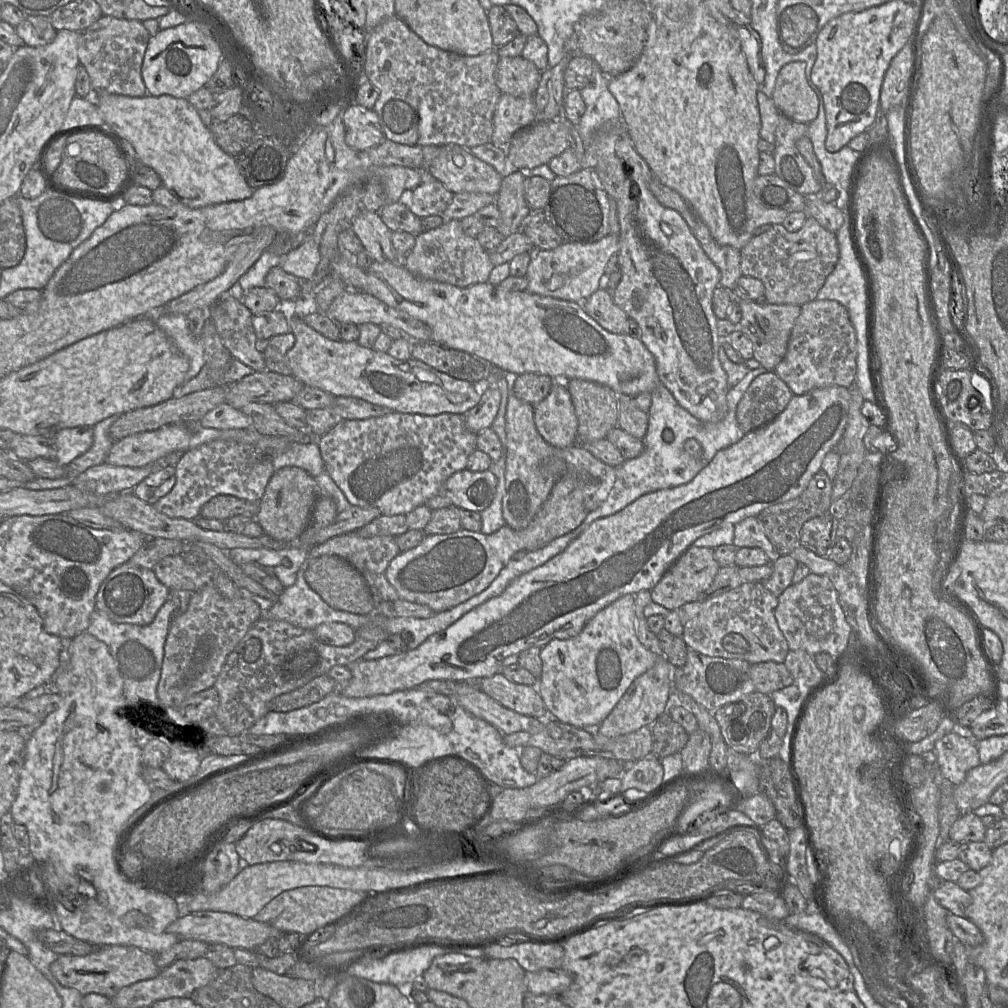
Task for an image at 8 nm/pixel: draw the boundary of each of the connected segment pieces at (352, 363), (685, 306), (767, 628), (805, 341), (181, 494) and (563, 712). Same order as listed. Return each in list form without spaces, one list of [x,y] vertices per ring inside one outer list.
[[[290,308],[286,318],[295,336],[294,346],[286,353],[291,375],[304,385],[321,389],[334,397],[360,398],[402,413],[463,415],[479,402],[484,392],[481,382],[478,382],[481,384],[478,391],[474,383],[456,379],[413,358],[398,360],[387,352],[365,348],[357,341],[330,340],[308,326]]]
[[[623,121],[607,124],[594,136],[585,151],[584,167],[595,169],[609,200],[615,200],[617,205],[622,278],[612,292],[614,302],[641,328],[641,342],[655,358],[660,382],[678,404],[702,422],[721,421],[728,411],[729,386],[719,360],[718,318],[712,308],[713,292],[720,286],[719,269],[704,252],[681,214],[662,205],[650,191],[649,183],[654,174],[636,150]]]
[[[744,582],[709,599],[686,603],[677,608],[676,613],[683,625],[682,639],[689,649],[711,657],[741,659],[750,664],[769,661],[782,663],[790,649],[775,617],[777,605],[778,597],[767,590],[762,582]]]
[[[815,299],[801,307],[787,352],[773,371],[788,385],[793,395],[831,385],[849,388],[855,382],[856,355],[856,333],[848,310],[834,300]]]
[[[214,440],[181,453],[175,468],[175,485],[153,506],[170,518],[186,520],[196,519],[201,507],[220,494],[259,502],[274,473],[273,458],[249,445],[227,440]]]
[[[626,594],[605,608],[601,609],[593,618],[591,618],[583,627],[582,631],[568,639],[552,639],[545,646],[540,649],[540,658],[542,661],[541,675],[537,684],[538,691],[545,703],[549,718],[558,720],[560,722],[575,726],[582,729],[595,729],[612,711],[625,691],[631,683],[647,670],[652,668],[657,660],[658,655],[646,649],[638,640],[635,630],[635,614],[634,614],[635,594]]]

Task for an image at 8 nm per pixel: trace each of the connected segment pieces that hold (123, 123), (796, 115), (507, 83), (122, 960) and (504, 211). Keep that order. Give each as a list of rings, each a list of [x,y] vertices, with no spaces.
[[[109,94],[94,95],[94,100],[96,101],[96,105],[98,106],[105,121],[105,125],[102,125],[104,126],[103,128],[108,128],[116,132],[132,150],[138,165],[143,164],[151,167],[160,176],[162,185],[169,190],[169,192],[177,199],[179,203],[190,208],[201,208],[219,203],[245,200],[250,198],[254,193],[255,190],[247,184],[243,175],[239,171],[235,157],[223,152],[216,144],[209,128],[202,123],[198,110],[187,99],[175,98],[170,95],[129,97],[119,94]]]
[[[793,61],[784,65],[777,76],[771,98],[781,114],[796,122],[809,124],[818,115],[819,101],[807,81],[805,70],[806,62],[803,61]]]
[[[522,55],[500,57],[496,69],[496,83],[502,94],[516,97],[534,96],[542,76],[542,71]]]
[[[131,945],[98,947],[85,956],[59,955],[51,964],[50,970],[63,986],[74,988],[83,996],[98,993],[109,998],[122,988],[138,981],[155,978],[161,972],[153,954]]]
[[[518,170],[503,177],[496,205],[501,213],[497,230],[505,238],[520,231],[523,220],[531,212],[524,196],[524,183],[527,175],[527,172]]]

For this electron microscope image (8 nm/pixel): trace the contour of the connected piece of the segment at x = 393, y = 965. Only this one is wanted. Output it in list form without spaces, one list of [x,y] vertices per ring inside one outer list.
[[[424,947],[382,958],[360,958],[348,969],[348,976],[395,985],[410,998],[413,992],[412,982],[423,977],[437,956],[446,953],[449,951],[443,948]]]

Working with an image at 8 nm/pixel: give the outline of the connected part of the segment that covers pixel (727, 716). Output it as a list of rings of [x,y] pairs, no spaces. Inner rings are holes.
[[[754,691],[715,710],[714,718],[727,746],[748,756],[756,755],[759,745],[771,729],[776,706],[769,694]]]

